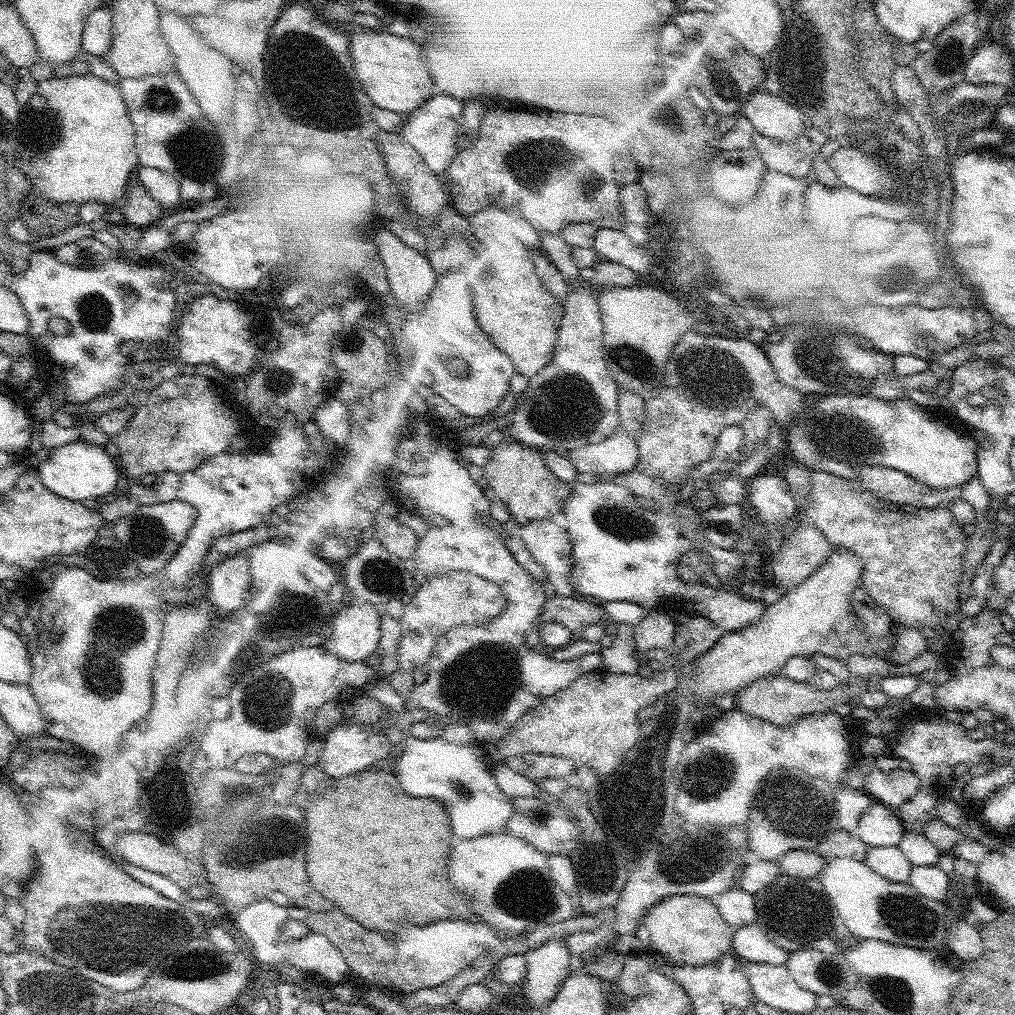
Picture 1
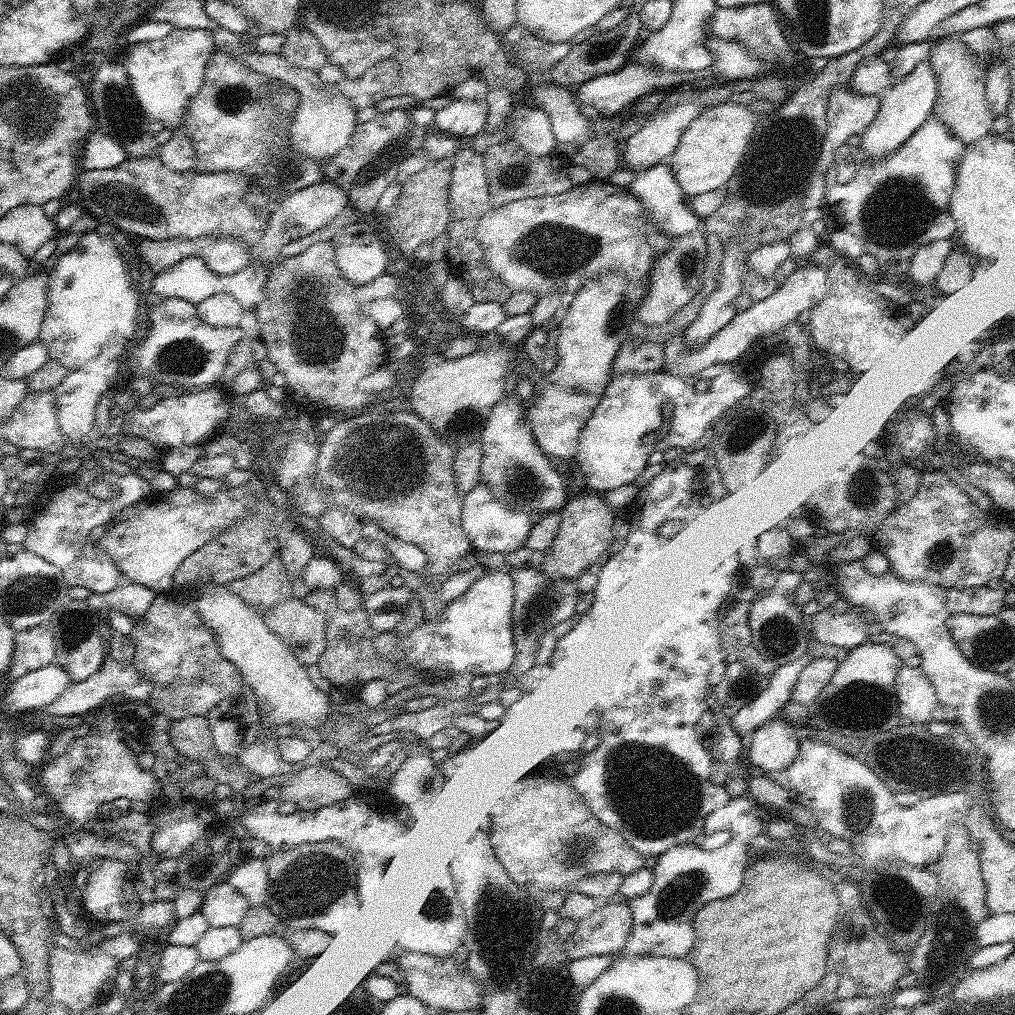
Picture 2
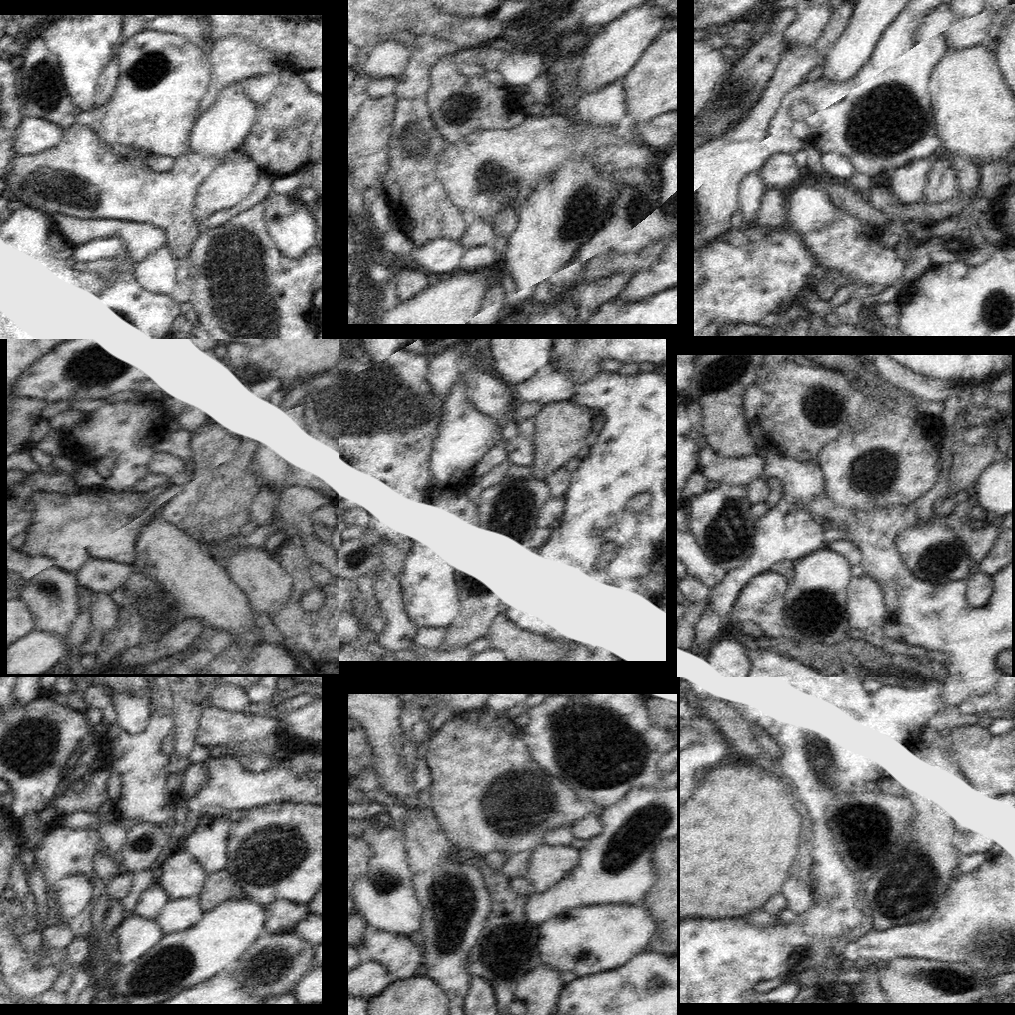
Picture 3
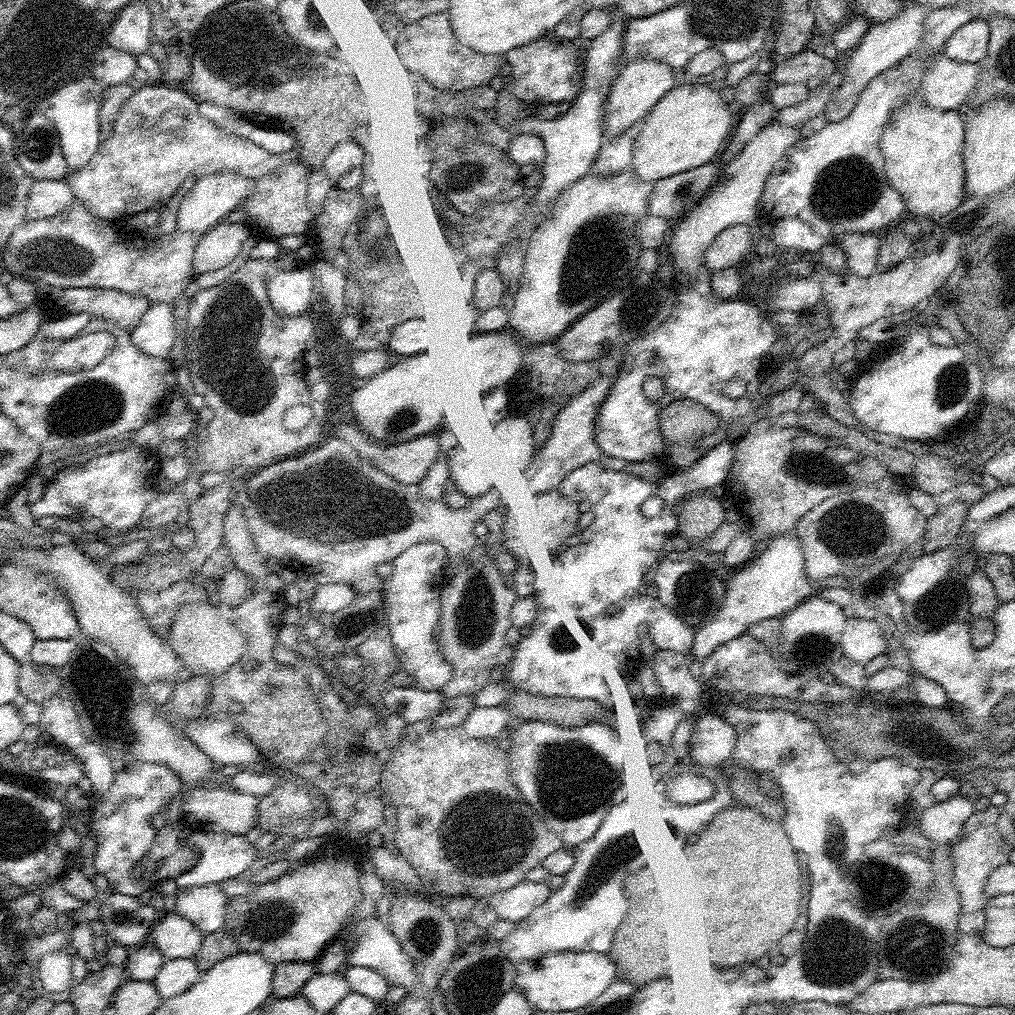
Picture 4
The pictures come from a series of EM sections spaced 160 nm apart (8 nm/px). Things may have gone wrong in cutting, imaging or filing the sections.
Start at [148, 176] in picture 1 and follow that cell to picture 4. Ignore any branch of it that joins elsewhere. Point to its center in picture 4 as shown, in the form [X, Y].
[861, 252]

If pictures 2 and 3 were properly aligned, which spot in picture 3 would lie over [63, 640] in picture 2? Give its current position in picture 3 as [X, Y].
[39, 607]

